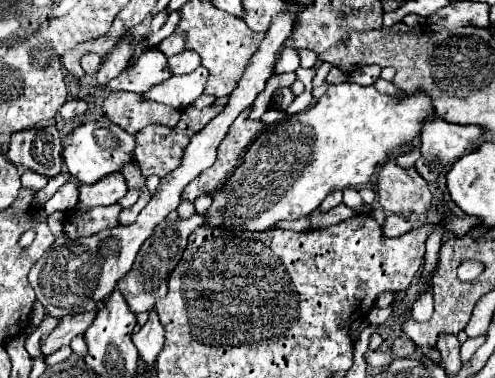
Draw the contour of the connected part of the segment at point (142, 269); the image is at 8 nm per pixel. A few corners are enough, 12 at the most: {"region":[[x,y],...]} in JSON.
{"region":[[204,215],[161,223],[119,281],[137,315],[167,295],[187,237]]}

